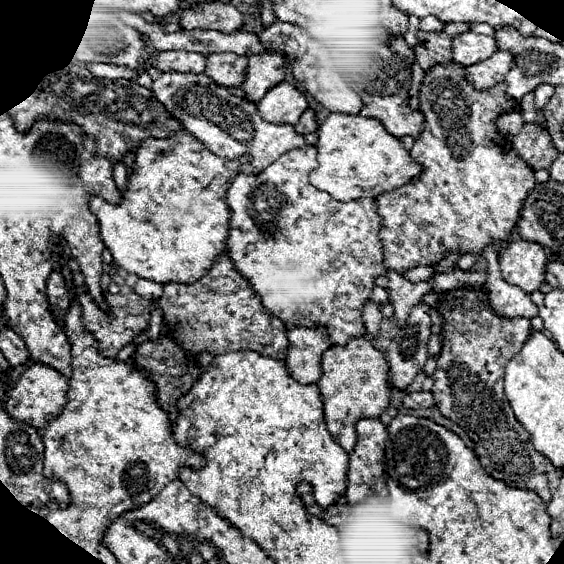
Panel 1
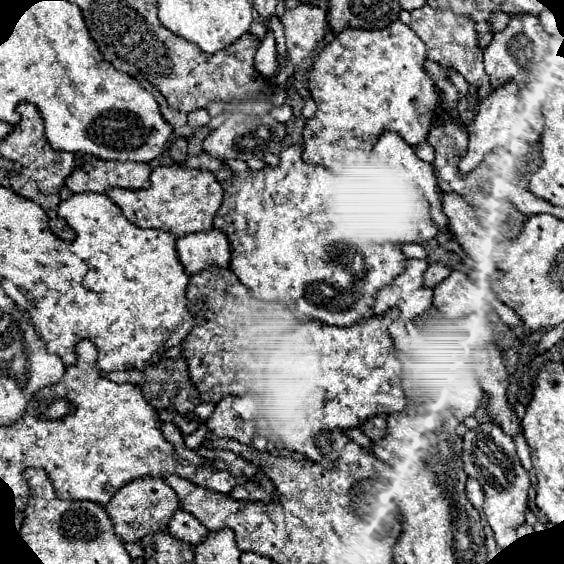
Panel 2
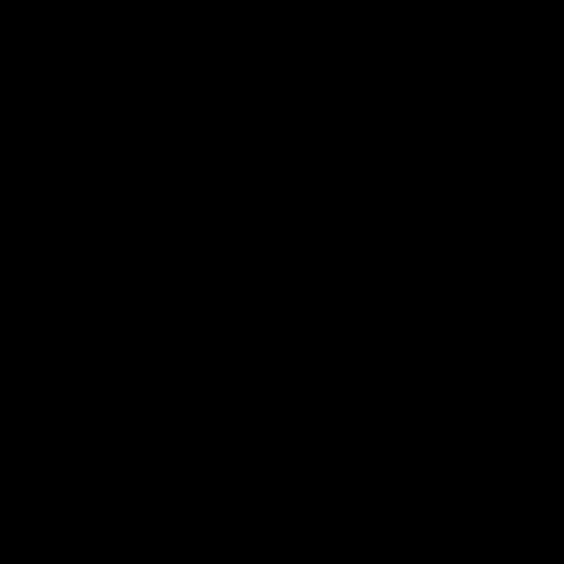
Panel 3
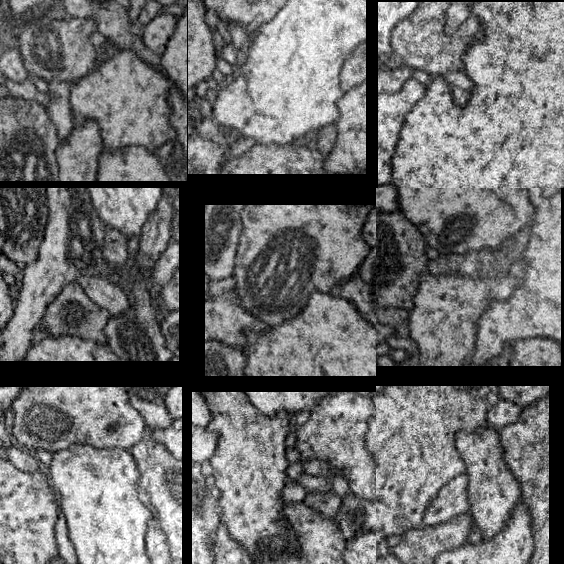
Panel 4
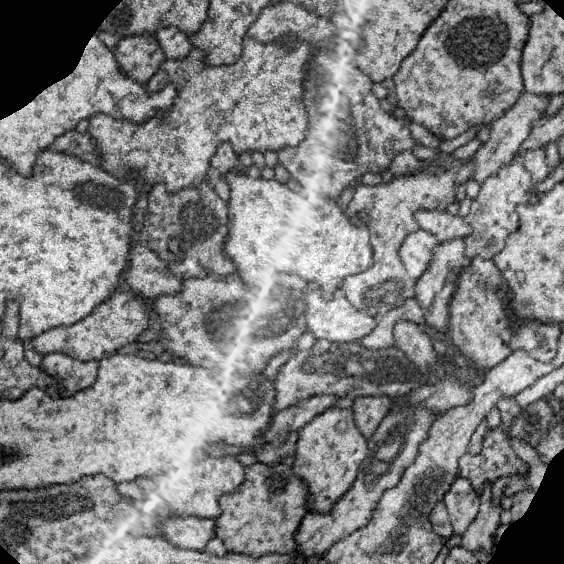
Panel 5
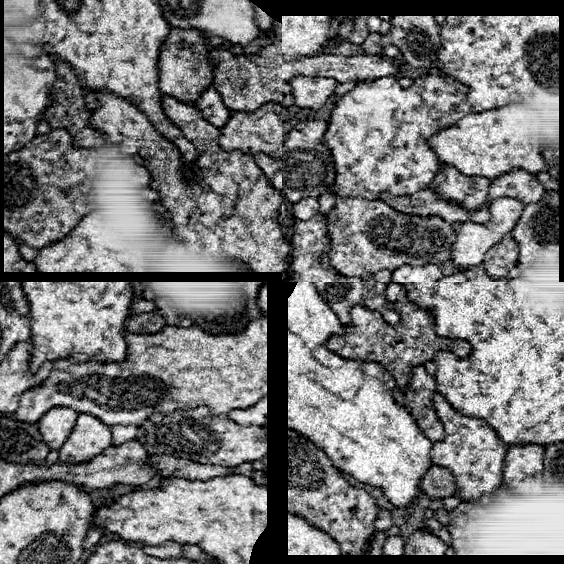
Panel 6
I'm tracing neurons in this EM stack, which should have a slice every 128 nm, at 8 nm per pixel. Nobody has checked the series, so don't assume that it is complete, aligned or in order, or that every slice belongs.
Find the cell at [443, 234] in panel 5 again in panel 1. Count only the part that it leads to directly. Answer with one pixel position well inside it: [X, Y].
[262, 72]

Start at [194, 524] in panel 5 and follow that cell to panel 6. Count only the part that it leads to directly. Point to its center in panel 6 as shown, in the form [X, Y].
[311, 94]

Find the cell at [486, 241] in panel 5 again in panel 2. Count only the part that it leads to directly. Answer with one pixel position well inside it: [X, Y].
[489, 454]

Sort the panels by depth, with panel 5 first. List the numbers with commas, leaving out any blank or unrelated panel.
5, 4, 6, 2, 1

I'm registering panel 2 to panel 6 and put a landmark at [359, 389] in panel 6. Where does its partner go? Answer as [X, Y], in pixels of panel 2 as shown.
[70, 115]

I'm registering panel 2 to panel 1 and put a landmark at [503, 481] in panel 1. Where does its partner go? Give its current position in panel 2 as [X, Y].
[100, 43]

